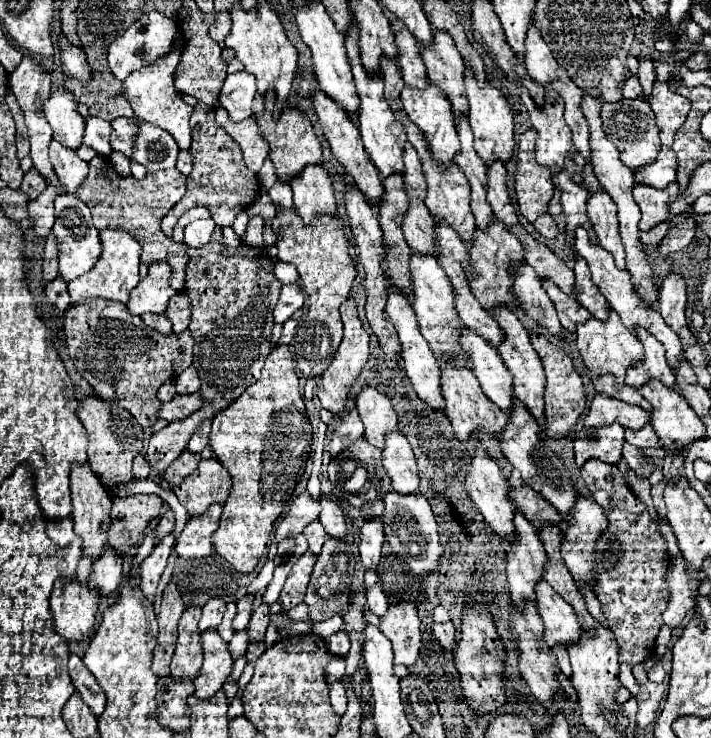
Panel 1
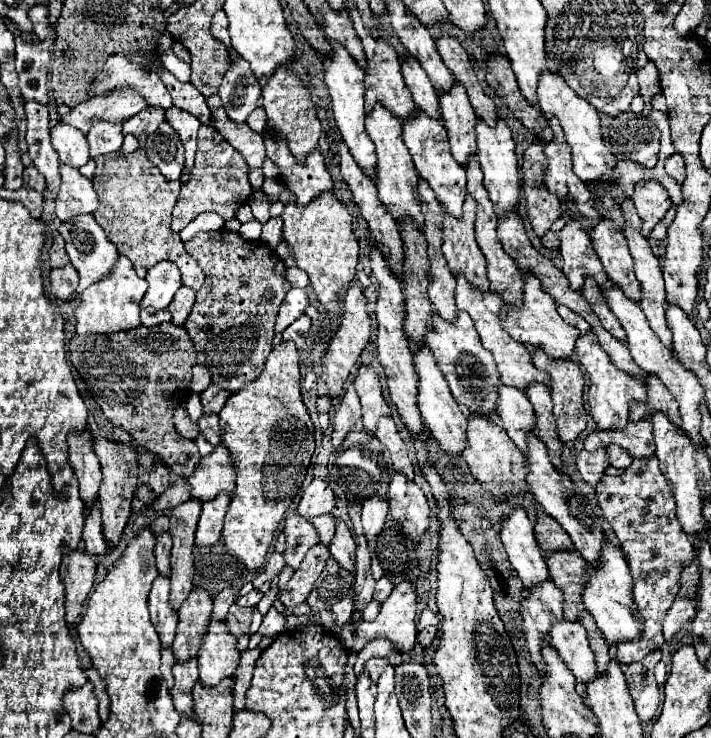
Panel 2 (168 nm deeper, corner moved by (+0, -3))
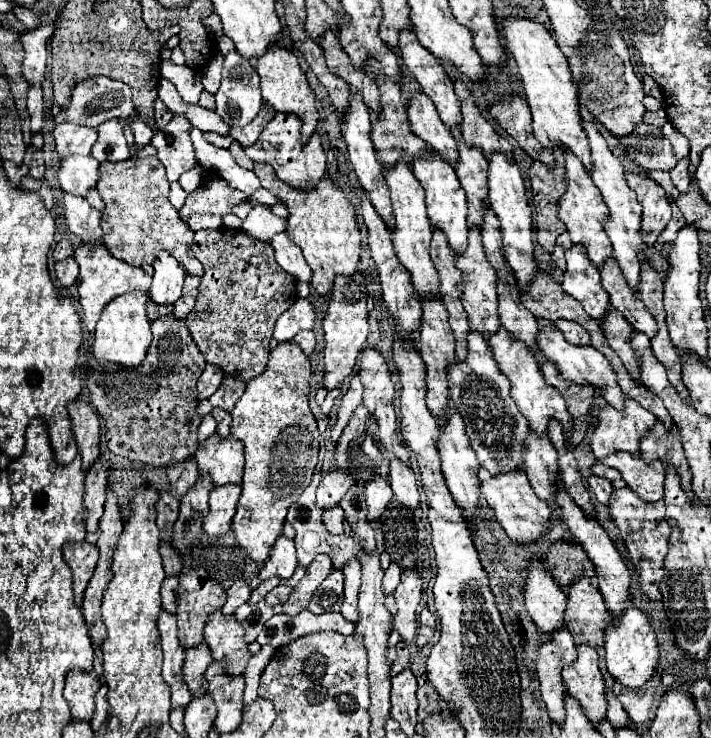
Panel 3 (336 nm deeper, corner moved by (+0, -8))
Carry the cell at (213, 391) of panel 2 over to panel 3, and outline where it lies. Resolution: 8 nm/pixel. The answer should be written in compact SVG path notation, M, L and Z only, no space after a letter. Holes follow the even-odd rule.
M238 376L232 378L224 378L222 386L210 396L210 402L214 408L226 408L232 410L234 404L240 400L240 396L244 394L244 380L238 380Z

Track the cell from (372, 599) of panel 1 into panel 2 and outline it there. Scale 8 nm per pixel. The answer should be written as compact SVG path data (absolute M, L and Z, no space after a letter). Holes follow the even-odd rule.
M382 577L378 583L376 583L376 591L374 591L374 601L378 601L378 603L382 603L390 593L392 593L392 589L394 589L394 585L390 583L390 579L388 577Z

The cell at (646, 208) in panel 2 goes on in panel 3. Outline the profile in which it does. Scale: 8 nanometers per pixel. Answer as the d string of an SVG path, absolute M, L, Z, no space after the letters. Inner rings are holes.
M626 172L624 178L626 178L628 186L636 192L638 202L644 208L640 236L642 236L644 244L652 246L652 244L656 244L658 234L666 228L666 224L670 220L670 202L666 198L666 192L658 182L654 182L646 174Z

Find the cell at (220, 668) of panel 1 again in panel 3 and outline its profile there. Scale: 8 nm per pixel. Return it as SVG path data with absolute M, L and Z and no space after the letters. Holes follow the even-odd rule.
M220 610L212 612L204 628L204 638L212 650L212 658L224 658L230 674L238 676L244 672L250 660L250 650L236 616L224 616Z

